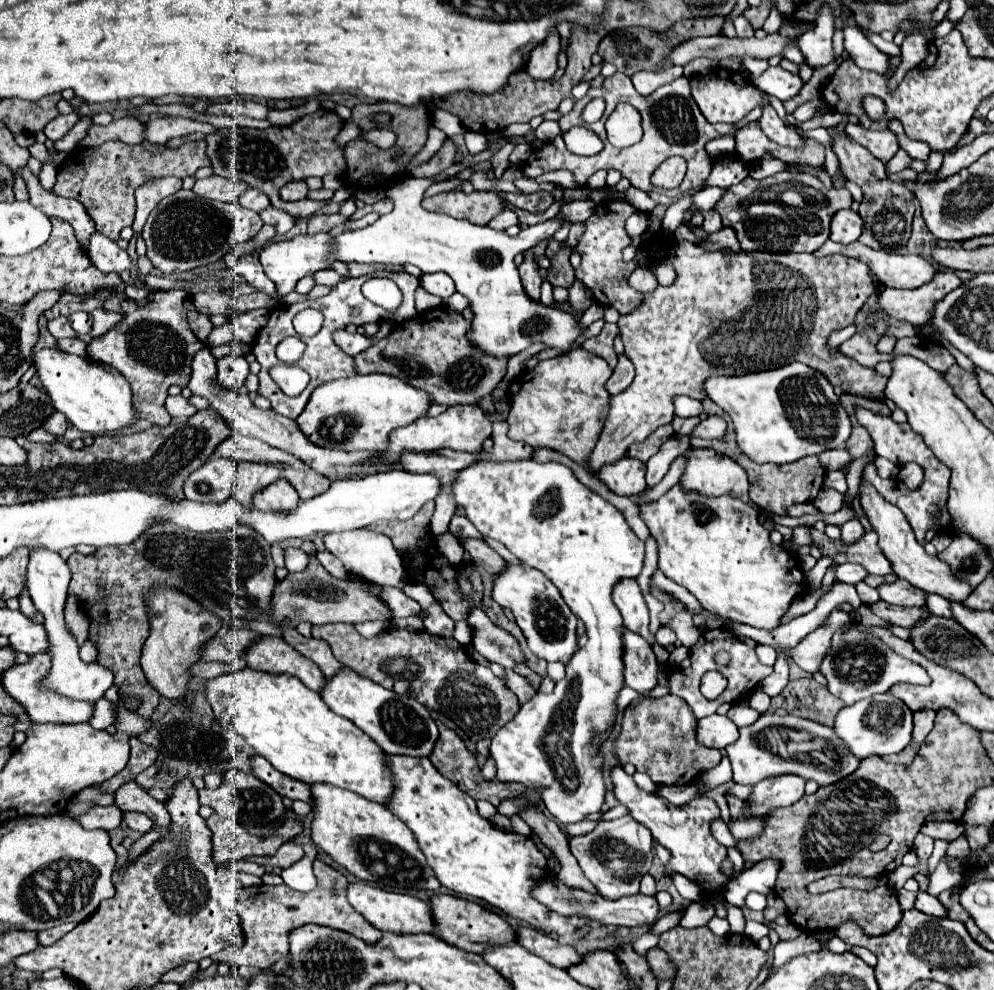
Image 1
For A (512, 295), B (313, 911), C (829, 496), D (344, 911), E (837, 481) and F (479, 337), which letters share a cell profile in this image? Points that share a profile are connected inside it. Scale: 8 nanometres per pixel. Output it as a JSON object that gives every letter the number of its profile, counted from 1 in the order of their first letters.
{"A":1,"B":2,"C":3,"D":2,"E":4,"F":1}

